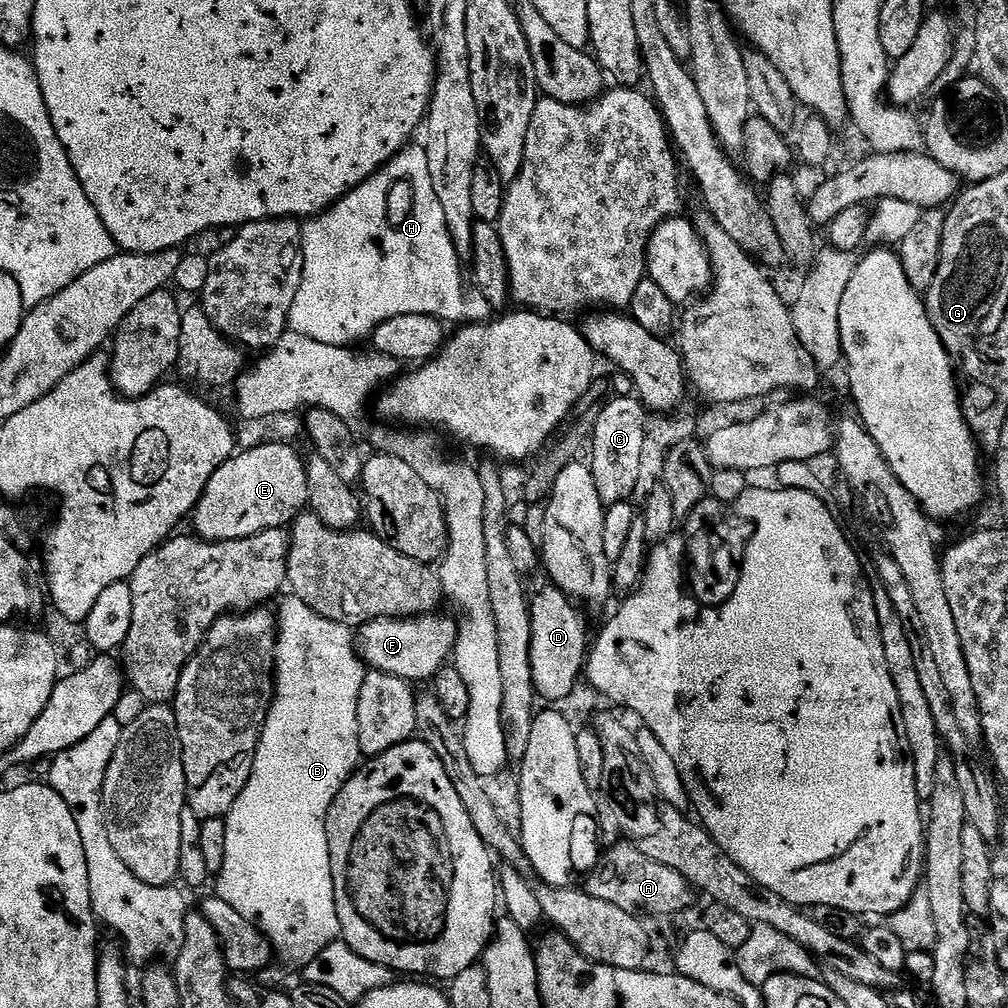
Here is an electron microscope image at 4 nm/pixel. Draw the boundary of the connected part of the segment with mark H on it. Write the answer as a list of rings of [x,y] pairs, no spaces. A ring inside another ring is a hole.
[[[423,147],[403,148],[392,161],[382,165],[353,192],[346,193],[327,212],[311,217],[302,231],[304,273],[288,315],[291,331],[306,334],[314,342],[352,346],[367,341],[382,322],[402,314],[426,314],[441,322],[463,314],[466,276],[460,273],[462,261],[454,250],[450,230],[446,230],[442,206],[434,195],[434,182],[430,182],[430,166]]]

